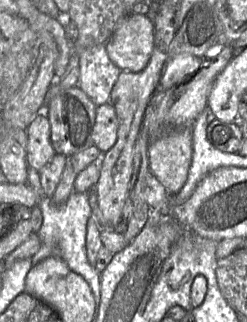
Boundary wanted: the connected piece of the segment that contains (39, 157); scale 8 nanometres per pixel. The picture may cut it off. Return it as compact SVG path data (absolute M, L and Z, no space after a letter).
M44 110L40 111L26 128L27 163L37 171L40 171L56 153L50 131L50 122Z

